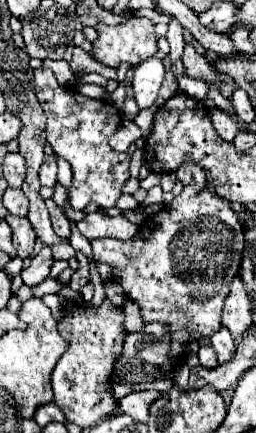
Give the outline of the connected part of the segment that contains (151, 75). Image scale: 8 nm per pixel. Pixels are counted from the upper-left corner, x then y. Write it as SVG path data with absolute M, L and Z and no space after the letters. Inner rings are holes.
M151 57L145 63L139 63L133 71L135 71L135 77L133 77L135 101L141 109L149 109L157 99L157 93L165 75L165 67L161 59Z

